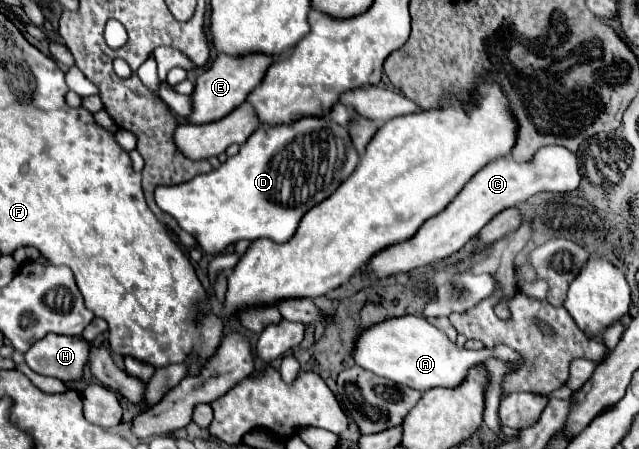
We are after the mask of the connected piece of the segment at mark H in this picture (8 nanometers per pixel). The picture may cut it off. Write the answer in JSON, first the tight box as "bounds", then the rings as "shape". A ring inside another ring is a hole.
{"bounds":[24,334,90,384],"shape":[[[48,334],[32,345],[24,354],[24,359],[34,372],[70,384],[82,378],[88,364],[88,352],[90,342],[82,336]]]}

